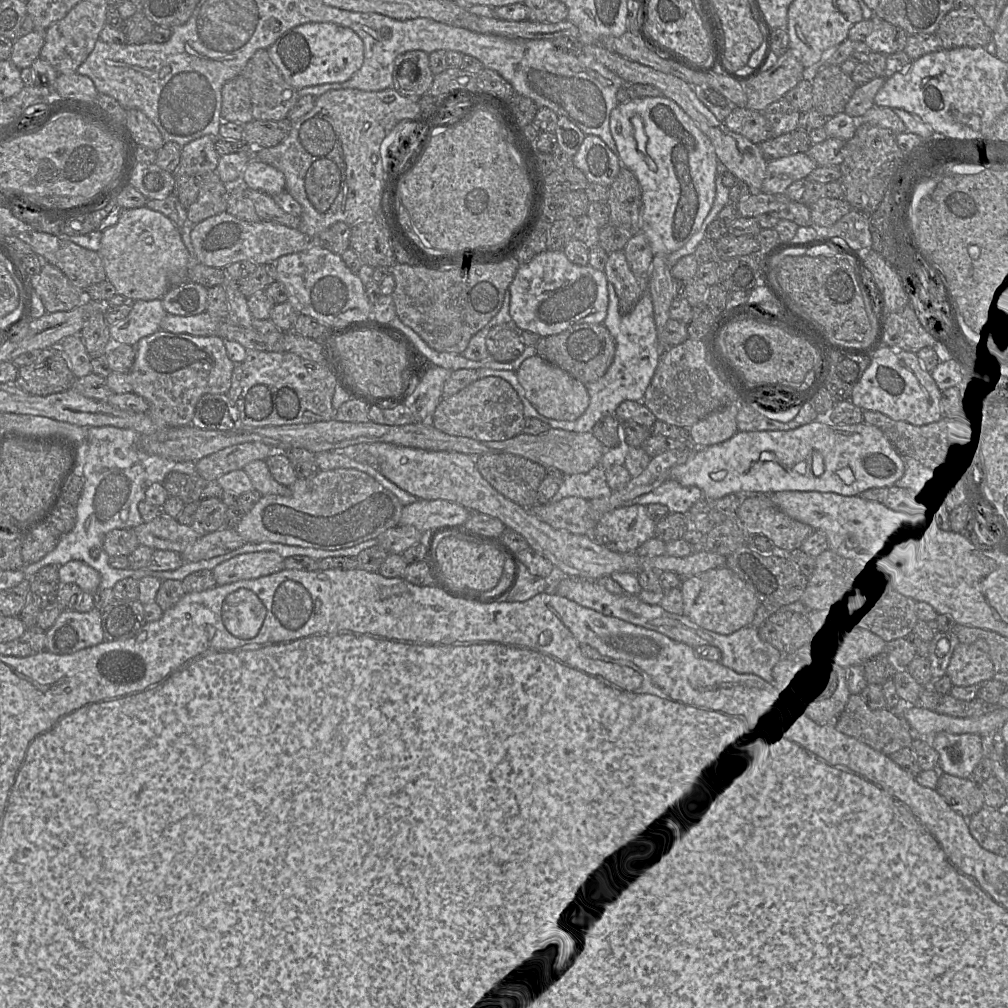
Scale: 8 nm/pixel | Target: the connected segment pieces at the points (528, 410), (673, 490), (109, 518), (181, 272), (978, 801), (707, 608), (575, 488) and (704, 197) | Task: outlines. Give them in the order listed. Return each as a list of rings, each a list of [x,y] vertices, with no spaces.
[[[608,282],[608,308],[603,325],[608,329],[615,341],[615,355],[607,372],[596,381],[586,384],[590,403],[585,412],[573,421],[557,421],[541,415],[525,397],[525,391],[517,379],[516,372],[509,370],[493,370],[490,368],[476,369],[478,378],[497,376],[505,379],[517,390],[522,398],[525,418],[537,418],[552,429],[562,429],[578,433],[592,432],[594,425],[607,415],[615,413],[617,407],[626,400],[642,402],[660,358],[660,343],[658,341],[652,298],[644,293],[635,307],[625,315],[619,311],[619,300],[611,283]]]
[[[668,479],[653,491],[633,500],[632,505],[662,504],[670,513],[687,514],[688,510],[703,498],[705,498],[704,494],[698,487],[682,486],[677,481]]]
[[[114,426],[87,428],[88,452],[84,465],[84,487],[76,504],[76,524],[71,531],[61,535],[56,547],[42,559],[24,565],[22,570],[25,578],[32,576],[44,566],[62,566],[69,561],[79,560],[100,573],[99,590],[113,589],[115,584],[124,578],[134,578],[140,581],[145,576],[154,576],[161,581],[168,579],[182,581],[193,572],[213,570],[217,565],[231,559],[226,559],[224,554],[209,560],[184,562],[181,567],[173,571],[152,571],[147,568],[116,569],[109,564],[110,556],[103,550],[106,534],[113,529],[133,529],[144,522],[138,504],[145,499],[146,490],[153,483],[162,483],[173,471],[190,475],[194,483],[200,477],[196,470],[196,462],[178,462],[148,454],[138,449],[139,438],[140,434],[132,429]]]
[[[147,206],[123,209],[118,222],[102,232],[98,250],[106,272],[117,294],[127,300],[162,299],[173,285],[188,280],[191,254],[174,222]]]
[[[939,771],[935,790],[946,803],[965,818],[984,806],[984,797],[979,784],[970,778],[962,778]]]
[[[726,567],[684,578],[680,589],[683,595],[684,614],[700,627],[723,635],[749,626],[761,604],[746,583]]]
[[[596,467],[587,473],[564,476],[564,481],[550,502],[558,502],[570,496],[590,500],[609,496],[611,492],[606,481],[605,470]]]
[[[663,95],[656,97],[638,97],[626,103],[619,103],[610,114],[609,126],[622,166],[632,171],[639,181],[642,192],[642,207],[640,215],[641,232],[643,232],[648,239],[653,254],[668,255],[680,249],[700,230],[714,204],[716,197],[718,158],[712,143],[697,127],[693,120],[674,101]]]

